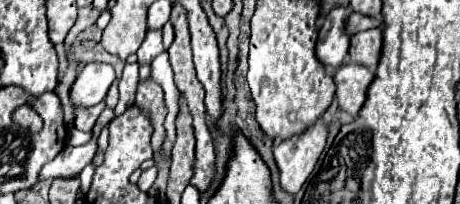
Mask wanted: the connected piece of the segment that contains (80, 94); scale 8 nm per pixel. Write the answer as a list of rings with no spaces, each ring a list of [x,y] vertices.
[[[91,61],[83,65],[77,71],[77,79],[69,91],[73,111],[89,109],[99,101],[103,101],[113,81],[115,81],[115,71],[109,63]]]

